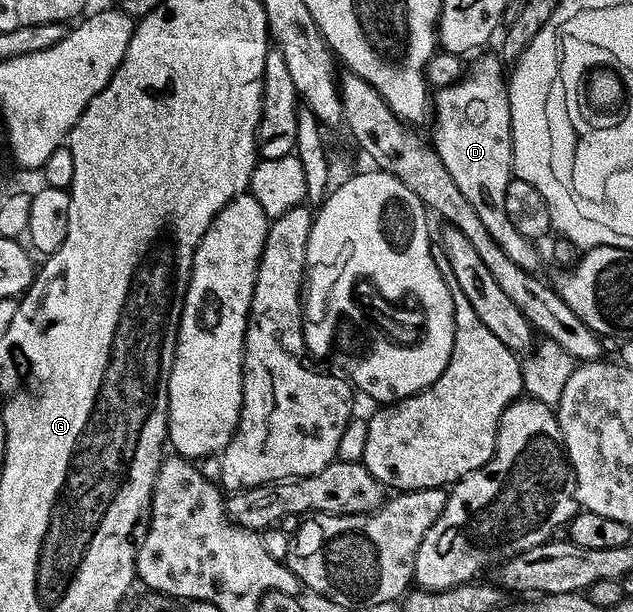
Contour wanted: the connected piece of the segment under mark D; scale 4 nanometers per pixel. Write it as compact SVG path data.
M500 55L480 56L476 57L478 60L473 65L468 65L461 79L445 88L436 89L431 104L431 147L442 160L452 181L459 186L460 193L479 214L483 227L502 247L503 253L517 267L537 274L541 268L538 245L519 234L511 218L507 218L507 186L515 176L507 72Z

